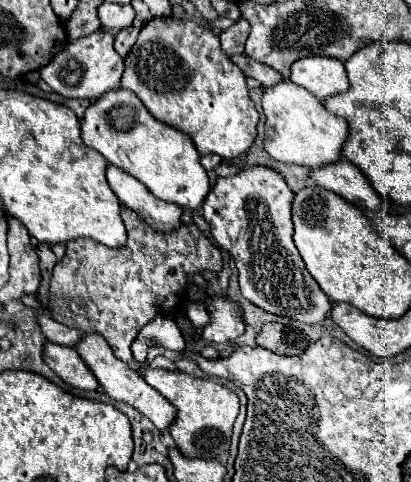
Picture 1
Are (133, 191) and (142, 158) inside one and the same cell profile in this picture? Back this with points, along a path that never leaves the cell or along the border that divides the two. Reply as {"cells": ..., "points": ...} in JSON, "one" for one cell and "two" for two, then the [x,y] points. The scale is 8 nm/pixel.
{"cells":"two","points":[[112,165],[121,168],[128,175],[134,176],[140,183],[147,186],[148,191],[151,191],[152,195],[160,199]]}

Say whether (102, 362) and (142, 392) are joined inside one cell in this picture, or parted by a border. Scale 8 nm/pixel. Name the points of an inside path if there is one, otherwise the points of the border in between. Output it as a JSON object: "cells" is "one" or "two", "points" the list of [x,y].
{"cells":"one","points":[[121,378]]}

